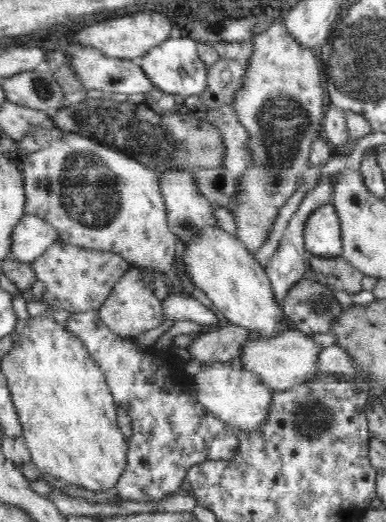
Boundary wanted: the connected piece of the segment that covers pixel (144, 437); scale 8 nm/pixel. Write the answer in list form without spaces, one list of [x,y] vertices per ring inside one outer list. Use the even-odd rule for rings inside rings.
[[[96,311],[74,314],[68,319],[67,325],[70,331],[89,345],[93,359],[106,374],[107,386],[111,391],[115,406],[128,415],[132,424],[133,435],[127,442],[125,466],[116,482],[113,494],[120,498],[147,500],[175,492],[193,465],[201,464],[202,461],[229,458],[238,448],[238,440],[234,436],[236,429],[233,426],[207,415],[191,400],[187,393],[189,385],[184,387],[185,390],[182,389],[182,385],[178,385],[176,379],[170,377],[169,369],[156,367],[151,351],[143,353],[132,341],[118,340],[108,330]]]

